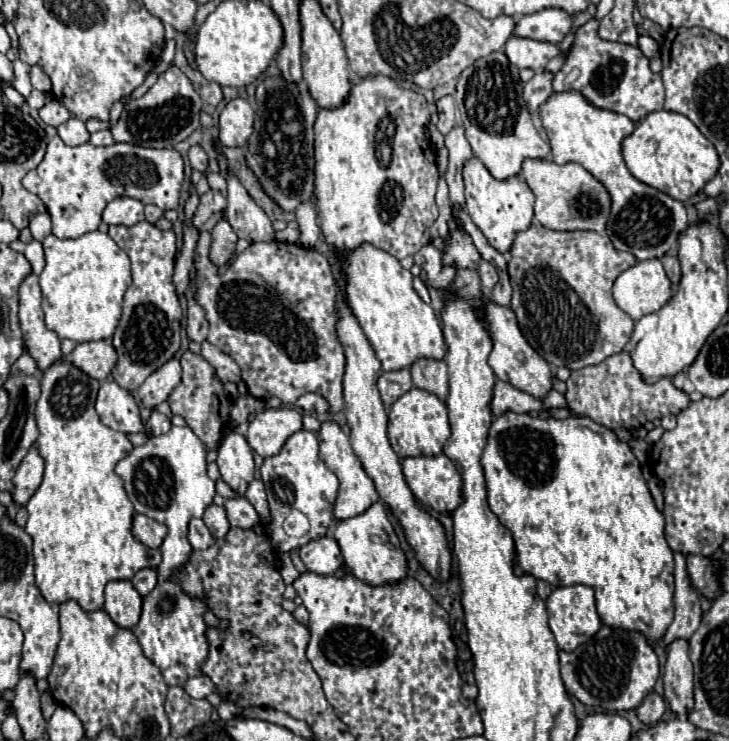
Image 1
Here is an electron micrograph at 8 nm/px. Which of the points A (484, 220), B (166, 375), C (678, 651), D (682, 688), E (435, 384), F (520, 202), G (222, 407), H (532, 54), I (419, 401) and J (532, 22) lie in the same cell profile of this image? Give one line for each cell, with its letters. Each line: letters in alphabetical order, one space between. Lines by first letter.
A F
B
C D
E
G
H
I
J

